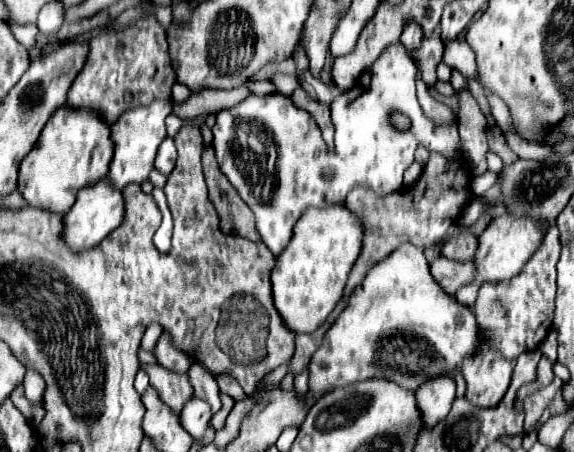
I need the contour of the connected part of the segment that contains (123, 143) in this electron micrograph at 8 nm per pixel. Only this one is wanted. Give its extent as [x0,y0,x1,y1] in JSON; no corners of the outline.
[108,100,172,188]

